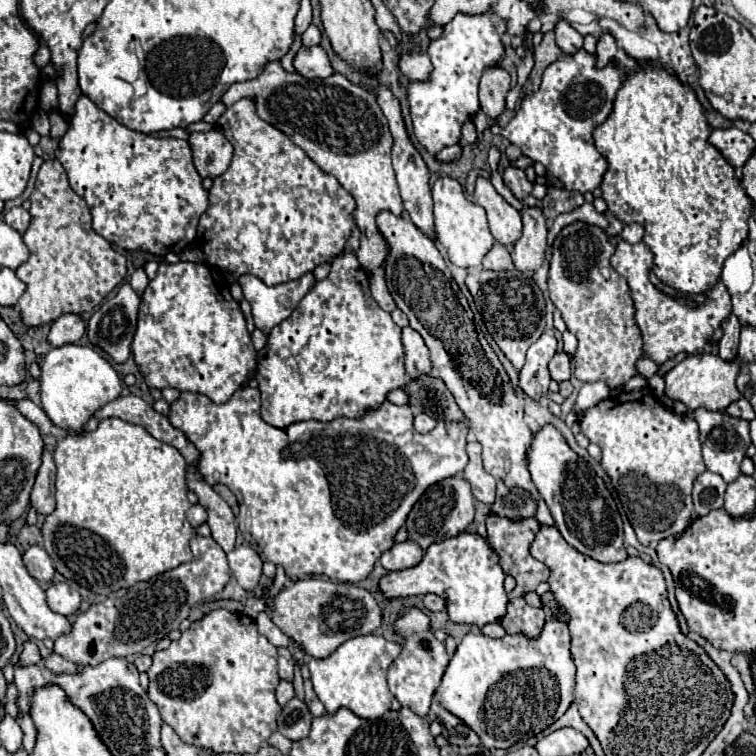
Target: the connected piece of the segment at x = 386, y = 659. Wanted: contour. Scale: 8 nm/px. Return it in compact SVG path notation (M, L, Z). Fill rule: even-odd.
M366 634L346 640L328 658L310 658L310 678L320 702L326 706L326 712L334 714L344 706L364 720L378 720L384 712L388 712L392 694L386 684L386 674L400 650L402 648L396 642L388 642L376 634Z

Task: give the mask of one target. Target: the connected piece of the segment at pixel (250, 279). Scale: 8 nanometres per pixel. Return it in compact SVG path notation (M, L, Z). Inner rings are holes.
M244 274L238 278L238 282L244 290L244 298L252 304L256 328L268 334L276 324L280 324L294 312L302 296L312 288L316 280L312 274L304 274L298 280L268 288L260 278Z

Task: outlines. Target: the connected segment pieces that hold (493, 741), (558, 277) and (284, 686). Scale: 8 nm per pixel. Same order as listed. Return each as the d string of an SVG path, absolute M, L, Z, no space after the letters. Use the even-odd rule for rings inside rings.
M552 616L538 638L506 634L496 640L484 634L466 634L444 672L438 692L442 706L464 720L486 748L510 748L538 736L570 708L576 684L574 672L568 624Z
M574 222L562 228L562 232L556 236L552 244L552 260L550 260L550 272L548 272L550 300L560 310L568 330L578 338L578 350L574 356L574 376L582 382L602 380L610 386L610 390L638 376L640 372L636 370L636 362L644 358L644 340L634 320L636 310L634 310L628 282L624 278L618 278L616 270L610 264L610 256L614 254L614 250L616 246L608 240L602 228L586 222Z
M282 680L282 682L278 684L278 688L276 688L276 698L278 698L278 704L280 704L280 706L286 706L286 704L294 698L294 688L292 688L292 684Z

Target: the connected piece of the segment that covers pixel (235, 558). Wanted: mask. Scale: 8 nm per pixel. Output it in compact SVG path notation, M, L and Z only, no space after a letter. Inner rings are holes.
M236 546L228 552L228 564L244 590L254 590L262 576L262 558L252 546Z

